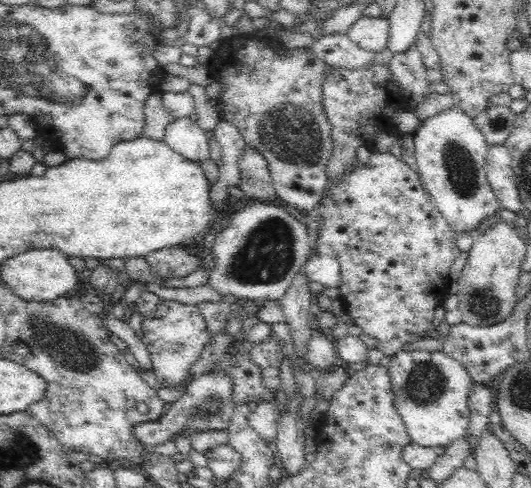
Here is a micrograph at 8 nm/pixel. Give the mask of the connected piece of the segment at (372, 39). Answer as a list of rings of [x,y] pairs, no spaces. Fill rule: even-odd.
[[[361,16],[349,26],[347,37],[359,48],[376,54],[387,47],[387,21],[388,18]]]

